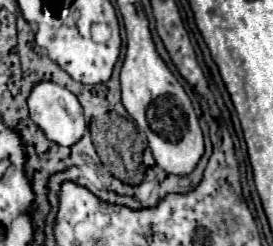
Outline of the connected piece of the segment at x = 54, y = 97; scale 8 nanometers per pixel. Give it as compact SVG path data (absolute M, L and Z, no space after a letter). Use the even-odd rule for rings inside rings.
M38 82L30 94L28 94L28 112L30 112L30 120L44 132L44 136L60 146L72 146L76 144L84 132L86 132L86 122L84 122L84 114L82 114L82 106L78 102L78 98L66 90L64 86L58 86L56 82Z

